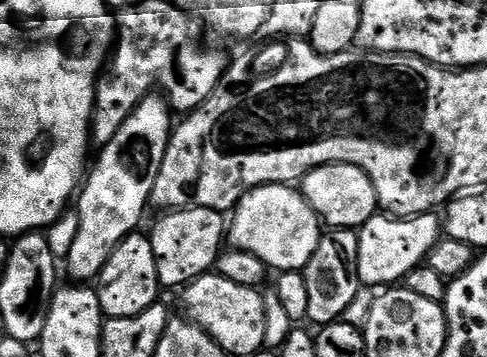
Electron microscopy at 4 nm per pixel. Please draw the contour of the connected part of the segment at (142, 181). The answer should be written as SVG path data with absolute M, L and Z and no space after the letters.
M148 95L116 132L112 141L101 147L101 154L85 177L77 197L76 239L64 258L64 266L66 264L69 276L74 279L71 281L78 284L95 281L120 241L137 229L135 227L145 208L149 207L152 188L167 153L174 129L172 118L169 101L163 95Z

